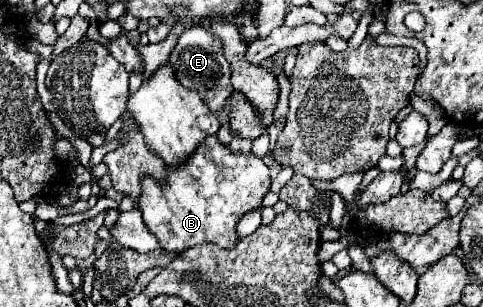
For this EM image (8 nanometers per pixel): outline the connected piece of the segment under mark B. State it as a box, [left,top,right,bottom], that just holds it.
[138,134,270,252]

